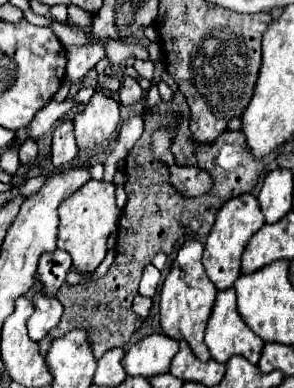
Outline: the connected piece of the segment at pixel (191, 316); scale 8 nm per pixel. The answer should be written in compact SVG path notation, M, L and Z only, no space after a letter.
M195 238L187 240L179 252L175 262L171 264L169 276L165 278L163 286L161 286L161 302L159 302L159 320L161 320L161 330L165 336L175 338L175 340L185 340L189 344L189 348L193 350L193 354L207 362L211 360L209 350L203 342L203 334L205 334L205 326L207 320L211 316L213 304L215 304L215 296L217 296L217 288L213 286L213 282L207 278L205 268L201 264L201 256L203 256L203 244Z

